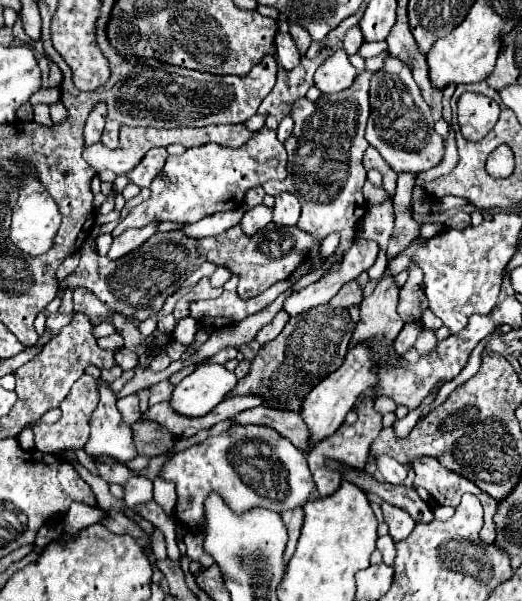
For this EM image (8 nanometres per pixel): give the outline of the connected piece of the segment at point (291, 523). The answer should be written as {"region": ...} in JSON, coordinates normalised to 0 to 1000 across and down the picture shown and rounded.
{"region":[[[554,849],[554,852],[542,852],[538,855],[550,882],[554,882],[554,902],[550,902],[550,915],[546,915],[546,932],[554,932],[565,918],[565,905],[569,905],[569,895],[573,895],[573,882],[580,875],[580,849]]]}

